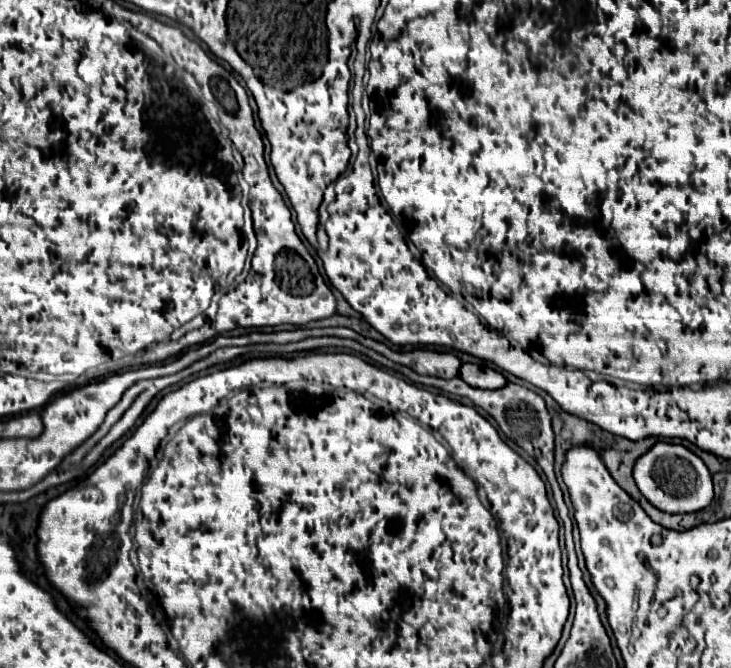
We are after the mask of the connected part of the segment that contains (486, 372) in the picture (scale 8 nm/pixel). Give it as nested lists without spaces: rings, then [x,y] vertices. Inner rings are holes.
[[[463,363],[459,369],[459,377],[479,389],[499,389],[507,383],[507,379],[501,373],[493,369],[481,369],[473,363]]]

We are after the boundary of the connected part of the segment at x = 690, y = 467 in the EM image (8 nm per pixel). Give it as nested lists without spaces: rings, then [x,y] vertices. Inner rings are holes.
[[[657,441],[647,453],[639,457],[639,461],[635,461],[633,479],[643,497],[665,513],[693,513],[713,501],[711,473],[703,459],[699,459],[685,445]]]

